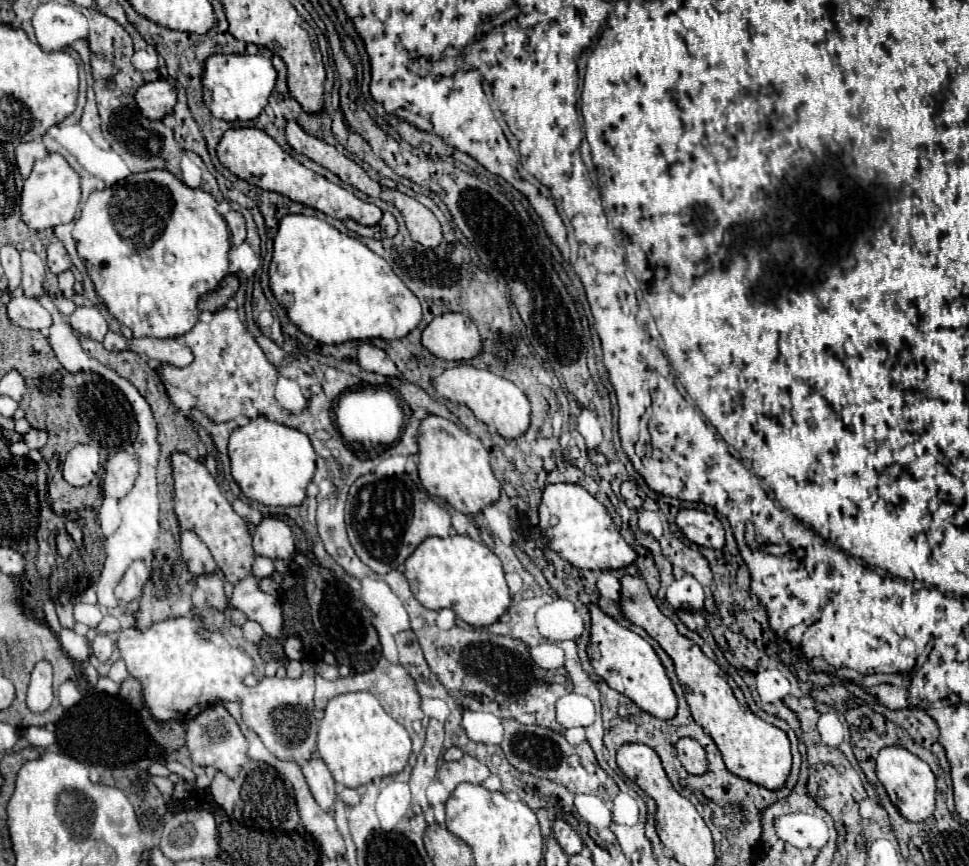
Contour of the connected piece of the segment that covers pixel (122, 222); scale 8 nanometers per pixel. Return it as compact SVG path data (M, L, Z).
M149 170L149 172L137 172L127 176L123 182L103 188L103 190L95 190L91 192L87 204L81 210L81 218L75 222L73 228L73 238L77 242L77 252L79 258L83 260L89 274L89 278L95 292L103 298L107 310L125 326L129 326L133 330L135 338L177 338L183 336L187 332L191 332L191 328L197 324L199 320L199 308L197 302L203 294L215 290L219 286L219 282L229 274L229 252L231 252L231 232L227 228L225 218L217 212L217 200L213 194L201 190L201 188L189 188L185 186L179 178L175 178L171 172L167 170Z

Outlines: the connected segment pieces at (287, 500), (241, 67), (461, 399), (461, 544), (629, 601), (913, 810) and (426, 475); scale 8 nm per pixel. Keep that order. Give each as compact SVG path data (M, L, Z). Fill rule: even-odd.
M257 416L243 428L235 428L229 438L231 474L241 492L265 506L299 506L305 500L307 484L315 474L315 450L307 434L297 428Z
M215 54L205 62L203 74L203 100L213 116L227 122L247 122L255 120L265 106L277 84L277 70L271 60L255 54L255 56L239 56L239 54Z
M459 364L449 370L443 370L443 374L433 380L433 386L439 396L443 396L455 404L469 406L477 420L485 422L505 440L521 438L531 426L531 402L527 400L523 390L517 388L511 380L505 380L489 370L477 370L473 366Z
M469 536L427 538L405 560L405 576L415 598L429 610L451 608L461 620L475 628L497 622L511 606L511 592L505 582L501 560L481 542Z
M621 578L621 610L627 620L645 628L647 634L657 640L659 646L673 658L675 672L681 686L685 688L685 698L691 708L693 720L715 740L717 748L723 754L727 770L767 790L783 788L791 774L791 748L787 734L777 726L767 724L749 710L745 696L735 680L725 674L711 658L707 658L693 640L677 632L677 626L657 608L643 578Z
M889 746L883 748L877 756L877 778L885 786L891 802L895 808L901 812L903 818L911 822L923 822L929 820L935 812L935 798L937 798L937 784L935 784L935 774L915 754L901 746Z
M427 416L419 426L419 478L429 494L445 498L455 510L467 516L481 514L485 506L499 500L501 492L501 484L489 464L489 452L481 440L439 416Z

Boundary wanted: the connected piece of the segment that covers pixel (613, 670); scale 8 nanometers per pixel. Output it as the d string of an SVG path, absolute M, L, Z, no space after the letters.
M591 604L591 640L587 646L587 654L591 658L591 666L595 674L601 676L613 690L625 694L639 708L659 720L671 720L677 716L677 696L671 688L671 680L667 678L665 666L655 654L653 646L641 638L639 634L623 628L611 616L599 610L599 606Z

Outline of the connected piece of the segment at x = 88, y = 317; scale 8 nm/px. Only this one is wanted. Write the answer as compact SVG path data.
M81 306L71 316L69 322L73 330L89 340L103 340L107 334L107 322L103 314L93 306Z

